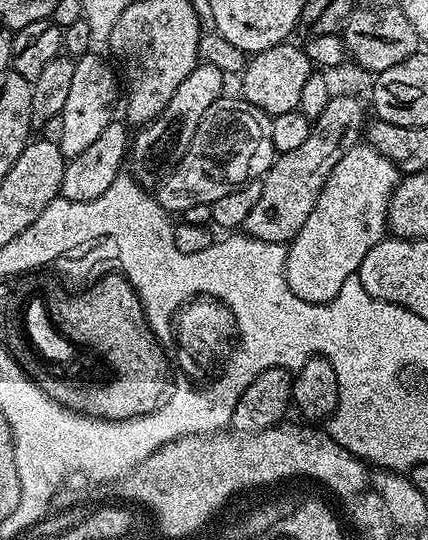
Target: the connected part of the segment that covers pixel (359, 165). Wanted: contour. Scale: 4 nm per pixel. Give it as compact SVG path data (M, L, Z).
M357 145L333 165L313 213L301 225L301 233L287 247L289 289L306 303L327 303L341 293L341 285L356 274L365 253L388 234L387 210L401 172L377 149Z

